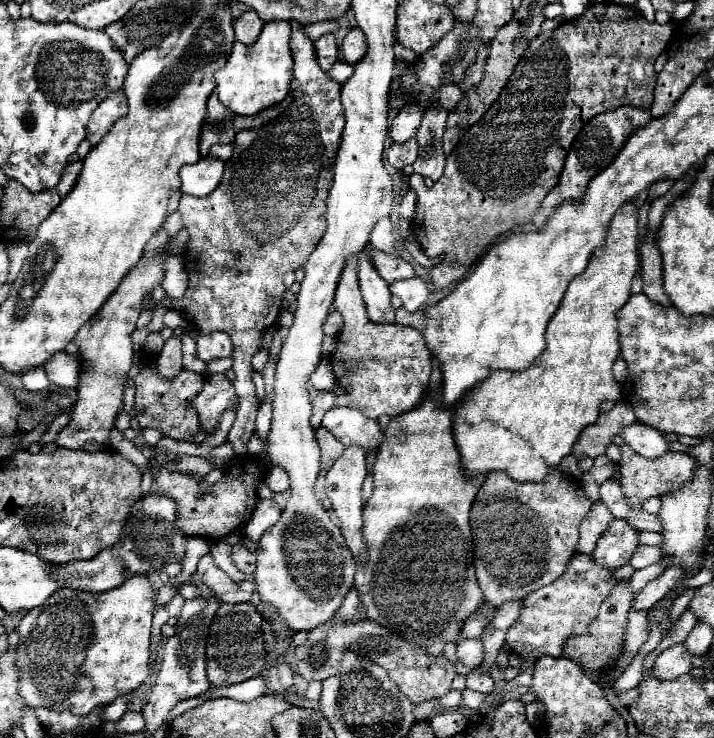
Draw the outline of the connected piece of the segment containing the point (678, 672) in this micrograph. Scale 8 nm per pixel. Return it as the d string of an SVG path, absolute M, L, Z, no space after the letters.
M677 644L673 648L667 648L667 652L661 652L653 666L653 676L657 680L675 680L683 674L689 674L693 654L687 652L683 644Z

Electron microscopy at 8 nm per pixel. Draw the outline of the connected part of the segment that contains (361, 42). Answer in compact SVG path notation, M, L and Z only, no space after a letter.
M351 28L347 38L341 44L341 50L343 50L343 56L349 64L359 62L367 52L367 38L363 36L363 30L361 28Z

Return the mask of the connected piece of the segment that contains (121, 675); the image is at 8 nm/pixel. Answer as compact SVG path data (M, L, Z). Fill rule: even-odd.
M135 576L135 580L127 580L123 588L101 594L63 588L45 600L43 606L29 610L17 626L19 648L15 654L19 694L23 700L33 708L49 708L55 712L69 710L75 716L87 716L93 708L103 708L139 688L149 676L149 630L155 612L153 596L151 576Z

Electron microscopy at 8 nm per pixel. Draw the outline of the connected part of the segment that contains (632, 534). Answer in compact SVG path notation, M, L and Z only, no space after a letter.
M623 518L613 520L611 528L599 538L593 558L595 562L607 568L619 568L631 560L637 546L639 546L639 532Z

